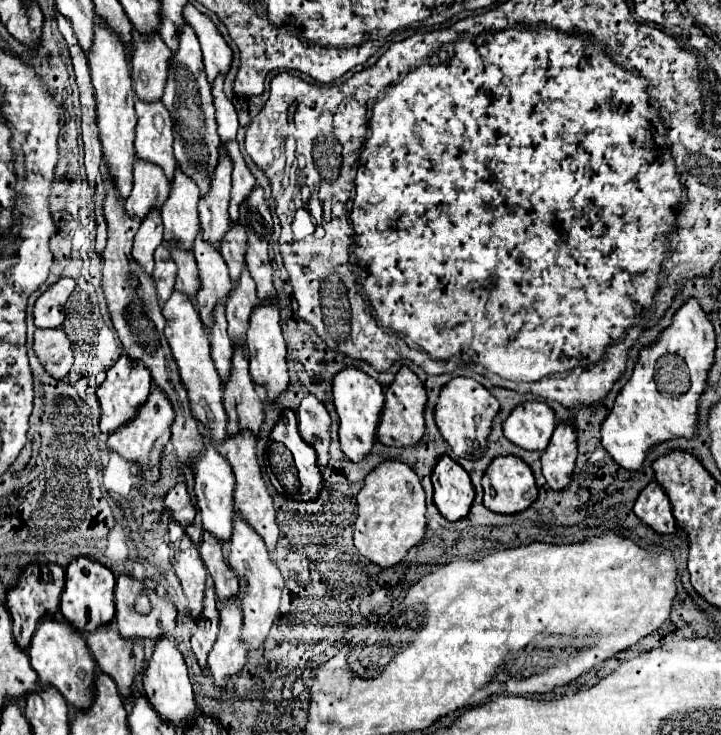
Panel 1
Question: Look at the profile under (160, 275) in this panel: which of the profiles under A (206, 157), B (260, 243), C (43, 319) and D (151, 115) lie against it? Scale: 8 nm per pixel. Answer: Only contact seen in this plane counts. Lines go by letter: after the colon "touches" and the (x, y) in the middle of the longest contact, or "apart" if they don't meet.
A: apart
B: apart
C: apart
D: apart

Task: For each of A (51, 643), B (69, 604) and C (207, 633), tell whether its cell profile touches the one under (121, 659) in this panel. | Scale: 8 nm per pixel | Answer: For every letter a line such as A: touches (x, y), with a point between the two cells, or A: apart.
A: touches (90, 653)
B: touches (98, 626)
C: apart

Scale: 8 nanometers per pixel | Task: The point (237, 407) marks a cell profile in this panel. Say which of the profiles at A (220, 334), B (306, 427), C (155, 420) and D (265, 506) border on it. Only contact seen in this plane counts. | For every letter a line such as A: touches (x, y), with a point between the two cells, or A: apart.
A: touches (231, 362)
B: apart
C: apart
D: touches (241, 431)

